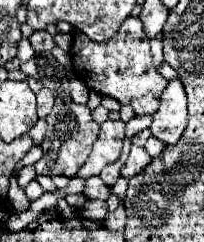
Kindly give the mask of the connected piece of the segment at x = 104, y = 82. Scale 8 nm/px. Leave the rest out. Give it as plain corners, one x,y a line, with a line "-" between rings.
129,16
119,28
119,34
115,34
115,38
105,44
95,44
85,34
75,32
71,60
77,80
81,80
91,90
111,96
119,104
129,104
137,116
155,114
159,106
159,96
165,90
167,80
153,66
149,40
143,34
143,24
139,18

